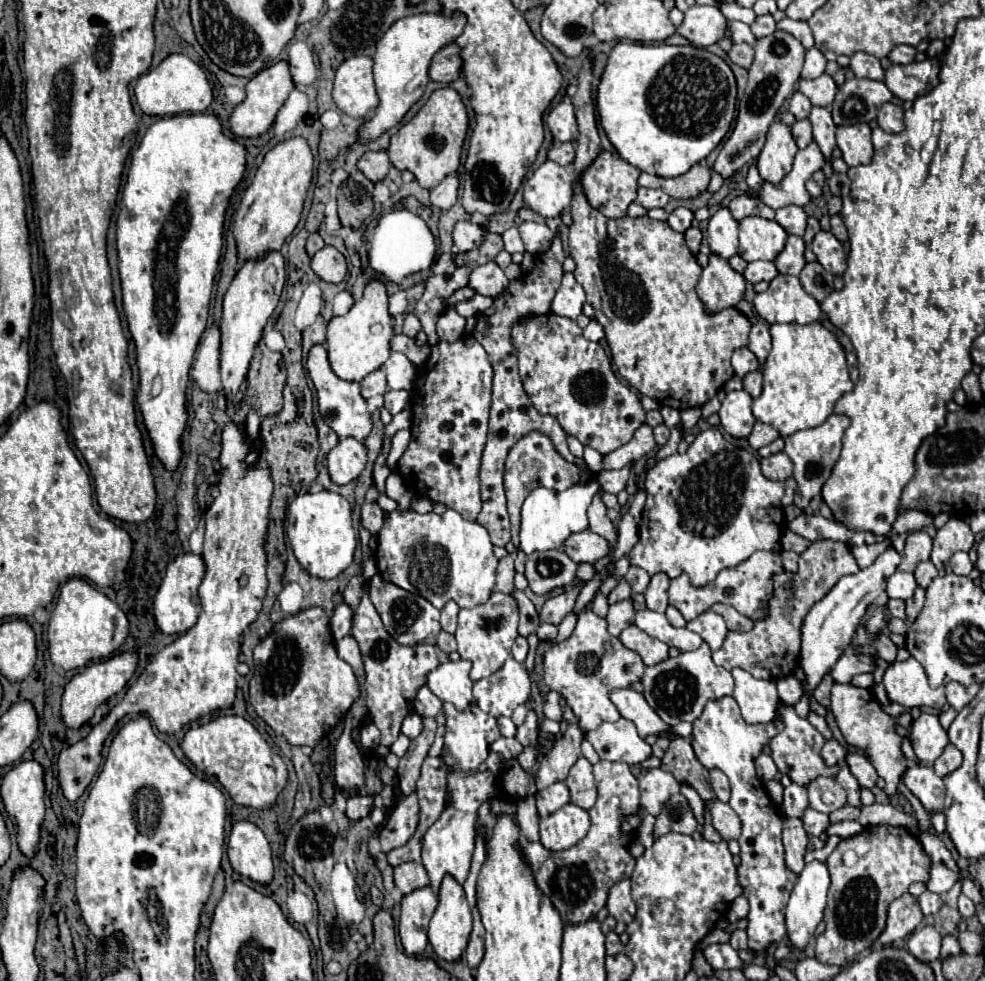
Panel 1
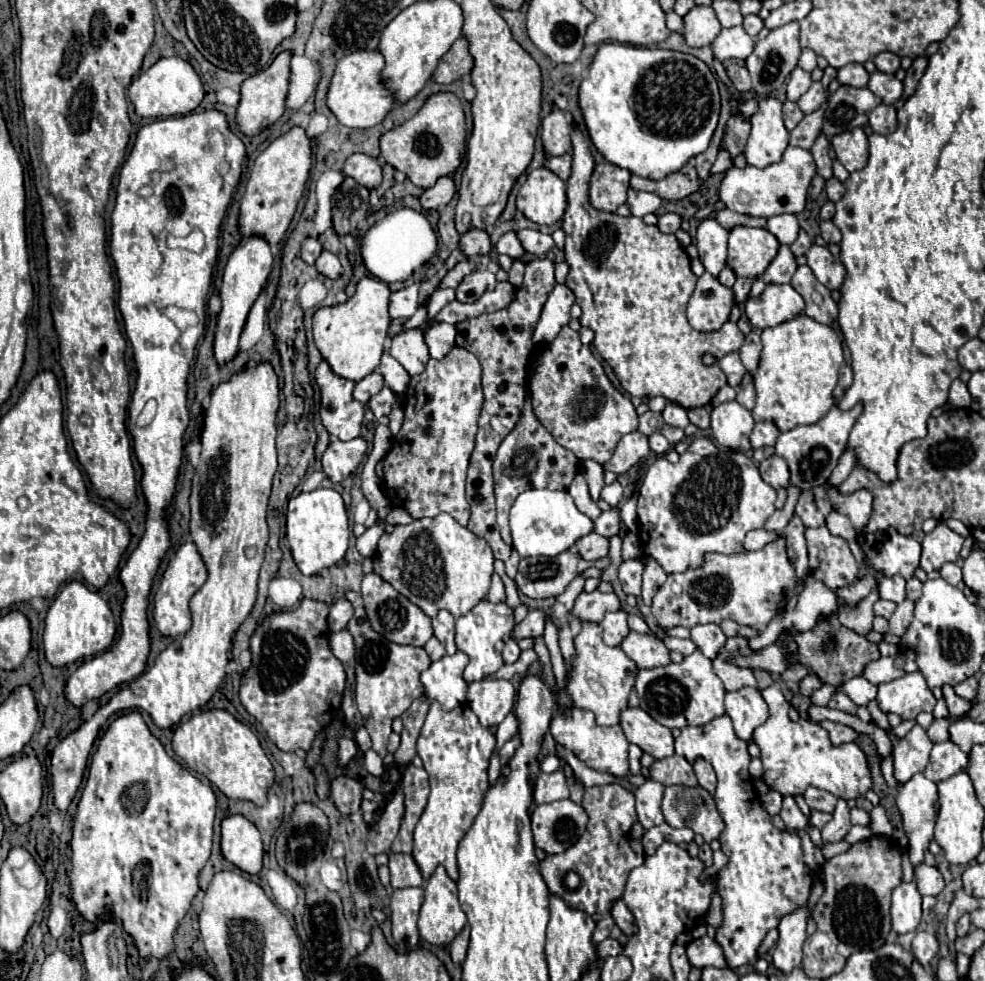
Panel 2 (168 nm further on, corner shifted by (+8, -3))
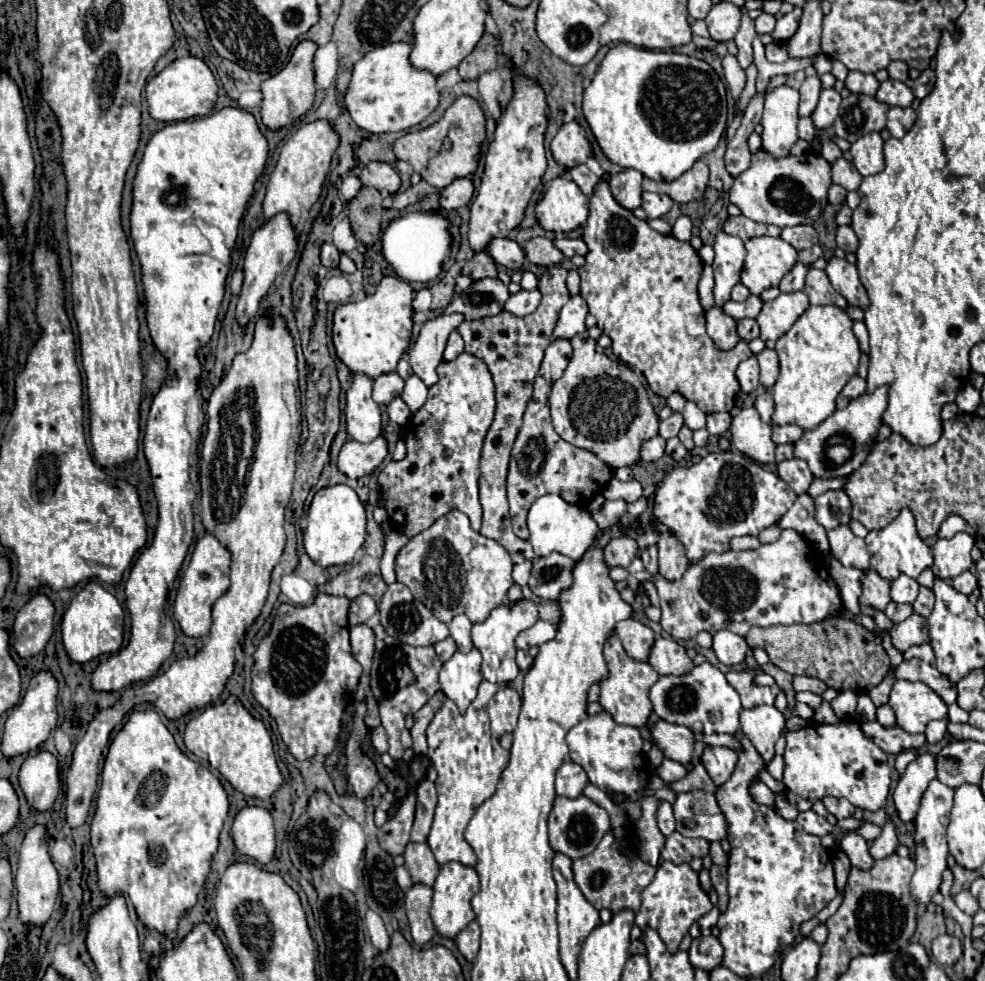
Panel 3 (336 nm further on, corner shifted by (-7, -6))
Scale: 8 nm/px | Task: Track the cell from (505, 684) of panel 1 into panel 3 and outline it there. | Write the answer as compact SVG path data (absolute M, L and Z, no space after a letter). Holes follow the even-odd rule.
M508 686L504 690L498 690L490 704L488 704L488 716L492 722L492 736L500 738L506 732L514 732L518 724L518 714L520 714L520 694Z

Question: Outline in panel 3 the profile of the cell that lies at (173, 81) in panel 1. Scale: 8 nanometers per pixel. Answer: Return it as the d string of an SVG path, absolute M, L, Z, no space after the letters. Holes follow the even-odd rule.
M194 56L174 60L146 84L146 102L150 116L160 122L178 122L196 116L206 116L214 110L216 100L218 100L218 84L214 80L214 74L200 58Z

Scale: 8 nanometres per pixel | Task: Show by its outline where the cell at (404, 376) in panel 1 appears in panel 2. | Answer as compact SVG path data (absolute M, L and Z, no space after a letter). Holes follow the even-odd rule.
M383 353L379 371L383 373L385 383L387 383L389 389L393 389L397 395L403 395L403 393L405 393L405 389L407 389L411 377L409 377L409 373L401 367L401 363L395 361L389 353Z

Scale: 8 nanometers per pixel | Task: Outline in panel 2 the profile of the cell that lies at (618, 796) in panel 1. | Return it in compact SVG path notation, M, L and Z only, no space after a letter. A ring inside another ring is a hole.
M621 785L589 787L583 795L583 809L589 815L587 831L583 837L563 853L549 855L541 861L541 875L553 895L559 895L573 909L581 909L589 915L611 911L611 905L621 899L629 873L643 863L643 857L635 855L629 847L629 827L637 823L633 793Z

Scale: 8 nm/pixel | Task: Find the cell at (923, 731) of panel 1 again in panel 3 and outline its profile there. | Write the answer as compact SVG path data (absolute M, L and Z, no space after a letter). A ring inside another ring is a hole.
M922 752L912 760L902 774L896 790L894 790L894 804L904 822L914 820L920 798L928 788L930 780L936 778L936 756L930 752Z

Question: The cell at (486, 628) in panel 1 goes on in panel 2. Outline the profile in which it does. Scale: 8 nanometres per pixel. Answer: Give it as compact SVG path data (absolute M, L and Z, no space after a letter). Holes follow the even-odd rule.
M483 599L481 603L477 603L467 615L457 619L457 633L455 633L455 643L457 649L469 655L469 665L465 667L465 681L473 683L473 681L481 681L485 675L493 675L501 665L501 651L503 645L511 639L511 629L515 625L515 617L513 617L513 609L507 603L501 605L493 605L487 599Z

